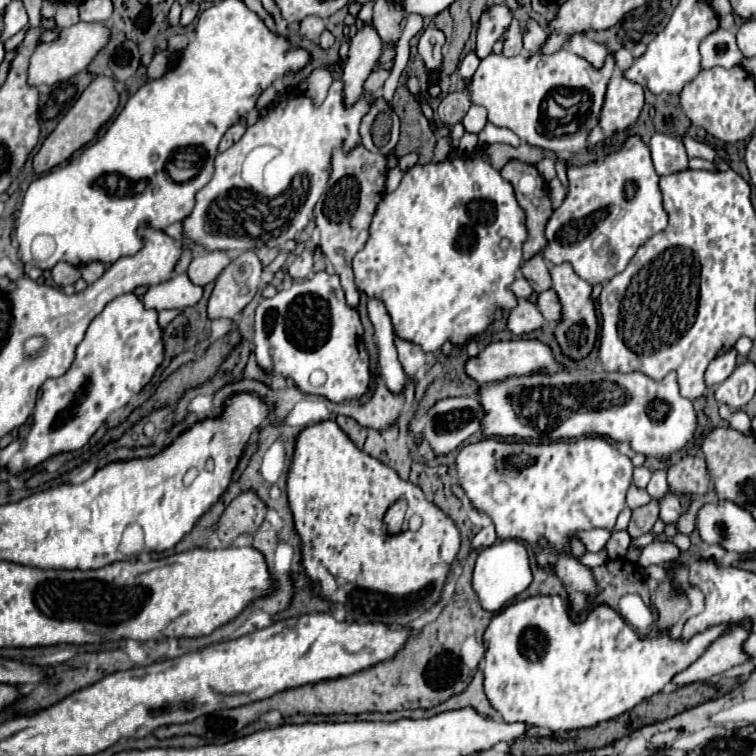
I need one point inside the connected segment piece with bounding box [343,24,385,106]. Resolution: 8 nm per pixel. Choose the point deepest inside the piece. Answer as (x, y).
(365, 46)

